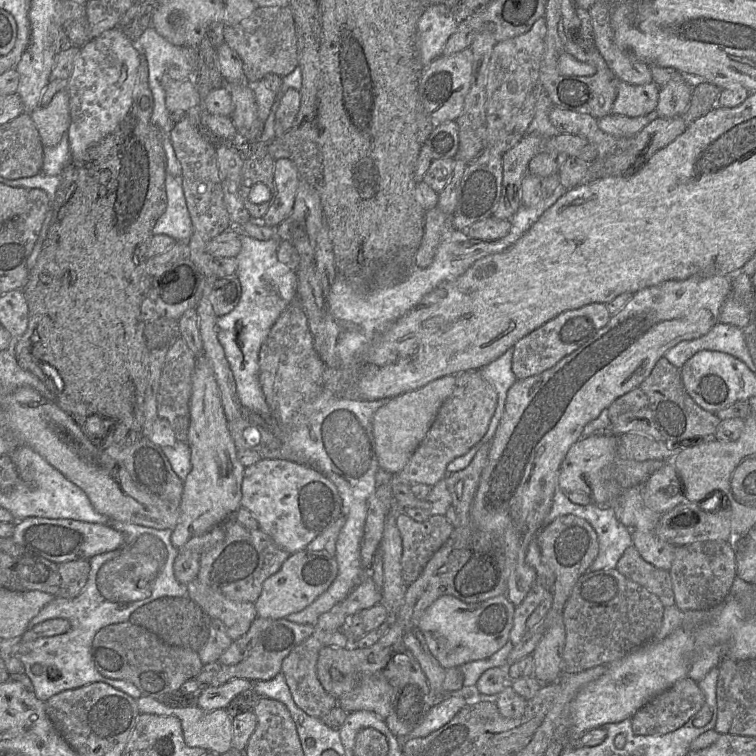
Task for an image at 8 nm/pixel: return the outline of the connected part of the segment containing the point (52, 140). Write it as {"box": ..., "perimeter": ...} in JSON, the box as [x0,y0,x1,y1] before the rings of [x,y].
{"box":[30,89,70,148],"perimeter":[[[66,89],[58,91],[46,106],[38,106],[30,113],[44,148],[57,145],[70,124],[69,95]]]}

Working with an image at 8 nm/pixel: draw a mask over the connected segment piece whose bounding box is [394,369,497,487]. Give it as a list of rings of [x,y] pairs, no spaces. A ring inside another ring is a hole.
[[[467,370],[456,376],[452,395],[439,409],[432,426],[428,430],[405,467],[394,474],[407,484],[435,485],[447,476],[447,465],[455,458],[466,454],[485,436],[497,406],[497,393],[478,370]]]

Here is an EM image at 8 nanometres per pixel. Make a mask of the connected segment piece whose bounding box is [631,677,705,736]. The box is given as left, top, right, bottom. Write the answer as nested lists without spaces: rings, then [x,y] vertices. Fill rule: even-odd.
[[[685,677],[641,707],[631,717],[632,729],[637,735],[670,733],[682,727],[704,703],[704,694],[697,683]]]

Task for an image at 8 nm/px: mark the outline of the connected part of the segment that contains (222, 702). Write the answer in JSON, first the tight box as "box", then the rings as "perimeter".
{"box":[197,679,252,710],"perimeter":[[[234,679],[220,686],[202,686],[198,690],[197,706],[203,710],[225,709],[238,694],[252,689],[252,681]]]}

